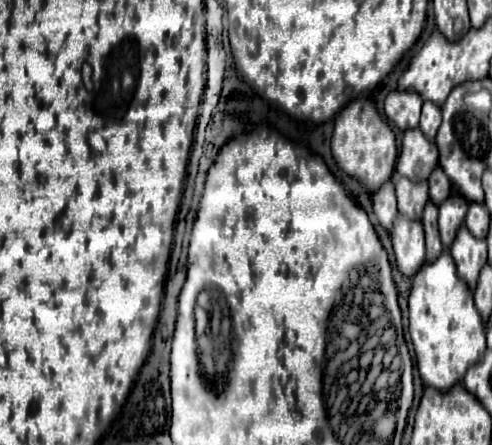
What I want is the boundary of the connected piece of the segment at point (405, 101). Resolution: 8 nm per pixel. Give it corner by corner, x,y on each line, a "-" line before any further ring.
389,92
385,98
385,116
399,128
399,130
411,130
417,128
419,116
421,116
421,104
419,96
411,96
411,92

